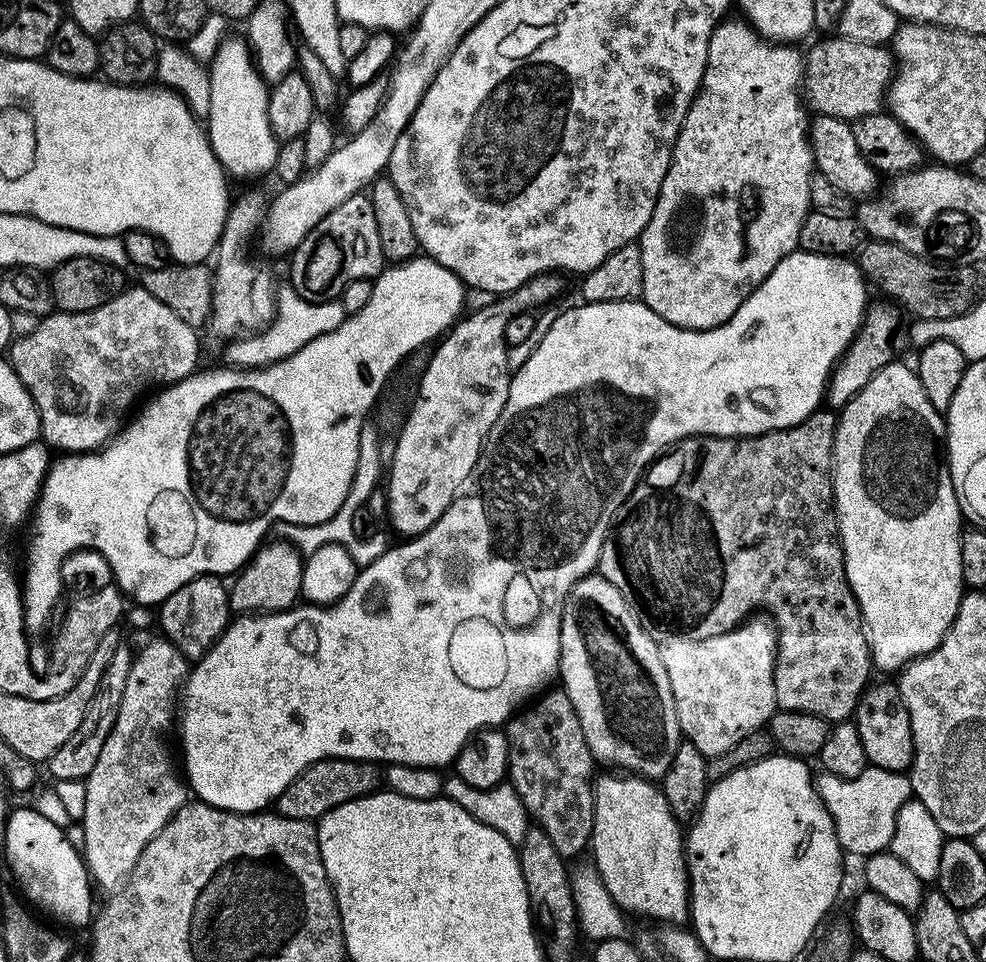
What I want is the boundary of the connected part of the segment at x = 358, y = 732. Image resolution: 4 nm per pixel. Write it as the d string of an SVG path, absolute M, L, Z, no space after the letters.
M799 250L791 252L786 258L782 258L782 262L778 262L778 266L774 266L772 273L748 295L746 302L742 302L742 306L738 306L738 310L728 321L722 326L707 328L701 332L696 332L692 328L679 328L670 322L666 322L666 318L654 314L654 310L650 310L648 305L639 299L623 300L622 302L602 302L601 304L580 302L577 308L568 308L565 312L561 311L556 317L554 326L550 326L550 330L546 330L546 338L542 338L542 342L536 344L534 354L530 354L530 358L526 358L526 362L522 367L515 369L514 375L508 381L506 406L502 406L502 414L498 414L498 422L494 422L494 426L488 431L488 437L484 439L484 449L481 450L476 468L472 472L470 488L473 488L473 492L465 491L463 494L457 495L455 502L446 510L446 514L442 514L442 518L438 518L438 522L434 522L434 526L430 526L428 532L422 533L421 536L405 539L403 542L400 542L404 544L398 545L397 548L394 548L394 546L389 547L372 564L361 567L356 573L356 581L350 586L349 592L336 603L331 606L321 606L304 602L299 606L290 607L284 612L241 615L229 623L227 630L216 639L216 643L209 648L203 658L195 661L194 667L189 671L187 680L182 685L184 709L181 712L179 709L178 712L178 736L180 732L180 740L184 743L184 764L182 760L182 768L186 773L186 780L190 785L191 791L195 795L197 792L200 795L197 797L203 803L215 808L225 808L227 812L258 812L275 805L277 798L282 794L282 790L286 790L286 786L290 786L290 782L294 782L294 778L298 778L298 774L302 774L302 770L306 770L306 766L310 766L319 760L333 760L335 756L343 760L370 760L379 762L384 766L405 764L406 766L422 766L423 768L444 770L447 764L449 767L455 761L457 754L464 749L465 744L473 739L475 733L481 730L492 730L497 726L503 725L521 705L531 701L537 694L543 693L551 685L548 683L552 679L554 681L557 679L560 670L560 609L564 607L564 600L570 594L572 587L599 565L602 542L608 537L608 529L611 528L612 521L616 519L616 512L626 502L626 498L630 493L636 489L636 485L640 483L644 473L648 470L649 464L656 459L657 455L663 453L669 446L683 440L686 436L761 436L764 432L779 432L782 428L791 428L794 424L801 424L805 418L811 416L813 412L821 407L822 401L826 396L828 377L832 369L835 368L837 360L852 345L852 340L855 338L856 332L864 320L866 311L866 303L864 304L866 281L859 267L853 261L851 264L850 261L851 259L843 256L823 256L822 254L810 254L809 252L801 252Z

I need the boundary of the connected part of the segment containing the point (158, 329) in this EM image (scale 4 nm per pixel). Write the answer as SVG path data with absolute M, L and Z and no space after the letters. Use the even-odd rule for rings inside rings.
M128 286L94 310L53 311L41 319L34 334L15 337L10 345L10 363L38 410L43 443L49 449L56 451L57 448L60 454L95 452L107 444L121 431L126 417L133 411L132 403L147 388L176 384L197 371L200 340L196 332L197 329L182 322L170 306L158 302L154 294L139 286Z

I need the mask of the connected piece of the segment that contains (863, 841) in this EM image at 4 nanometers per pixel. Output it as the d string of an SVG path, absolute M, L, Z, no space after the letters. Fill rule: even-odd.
M867 767L858 778L843 780L834 774L821 771L814 785L820 801L826 806L834 822L836 837L841 849L852 856L867 858L875 852L883 852L894 838L894 822L898 822L898 810L912 796L912 782L905 773Z

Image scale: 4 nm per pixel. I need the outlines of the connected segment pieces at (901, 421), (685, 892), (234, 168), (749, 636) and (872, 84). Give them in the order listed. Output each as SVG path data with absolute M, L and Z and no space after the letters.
M899 362L886 365L866 382L866 386L855 398L839 409L836 422L836 437L832 447L832 498L836 501L836 523L840 533L840 544L844 548L846 578L852 587L854 598L864 615L864 626L868 633L868 647L872 650L872 662L884 672L899 673L904 665L912 663L927 652L934 651L952 628L958 614L960 599L964 597L966 585L962 578L962 550L960 533L962 517L958 498L954 494L954 482L946 459L946 420L940 411L926 398L920 377L911 367Z
M608 774L595 781L596 797L594 798L594 826L592 827L592 839L590 841L590 853L596 861L594 867L600 874L600 880L606 886L606 890L614 898L614 902L625 913L637 912L640 916L649 916L649 921L661 924L683 925L690 916L690 889L688 887L688 865L684 854L685 837L682 835L681 821L672 813L672 807L666 802L663 791L653 781L644 779L643 776L631 774Z
M223 40L211 58L210 67L212 69L206 72L210 80L206 131L211 149L225 171L235 179L269 175L276 167L281 143L270 126L270 88L256 67L248 40Z
M749 618L732 632L718 634L714 638L690 640L669 636L659 641L662 666L666 666L666 678L670 678L670 690L674 694L674 706L683 739L698 746L706 758L721 755L751 732L761 731L773 712L777 711L774 694L777 631L771 619L756 619Z
M839 34L831 38L820 38L816 45L804 56L804 79L802 96L807 107L819 115L832 115L834 118L854 121L866 114L874 114L885 107L888 85L894 75L894 57L885 45L854 42Z

